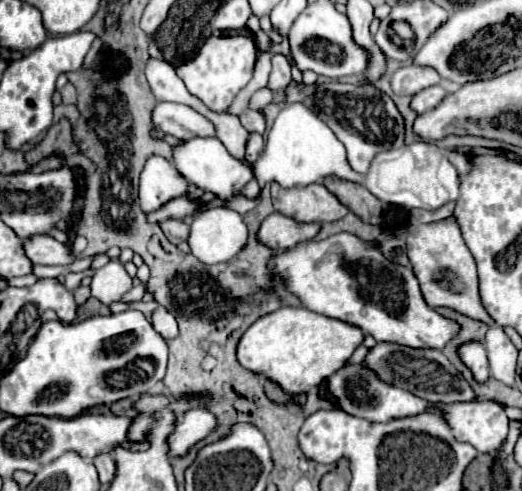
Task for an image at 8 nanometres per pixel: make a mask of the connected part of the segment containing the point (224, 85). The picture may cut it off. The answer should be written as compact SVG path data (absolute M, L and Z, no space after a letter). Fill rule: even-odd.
M236 34L236 36L220 36L220 38L208 38L200 50L196 50L196 56L188 58L188 62L180 62L180 68L176 68L176 74L184 80L190 94L200 98L210 110L214 112L226 112L232 100L238 96L242 88L250 82L254 74L256 64L256 48L252 38Z

